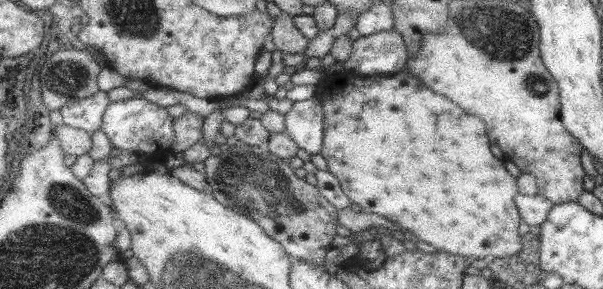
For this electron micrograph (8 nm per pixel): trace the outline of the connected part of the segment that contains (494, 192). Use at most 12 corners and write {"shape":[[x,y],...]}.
{"shape":[[410,73],[327,74],[322,157],[438,251],[524,248],[485,120]]}

